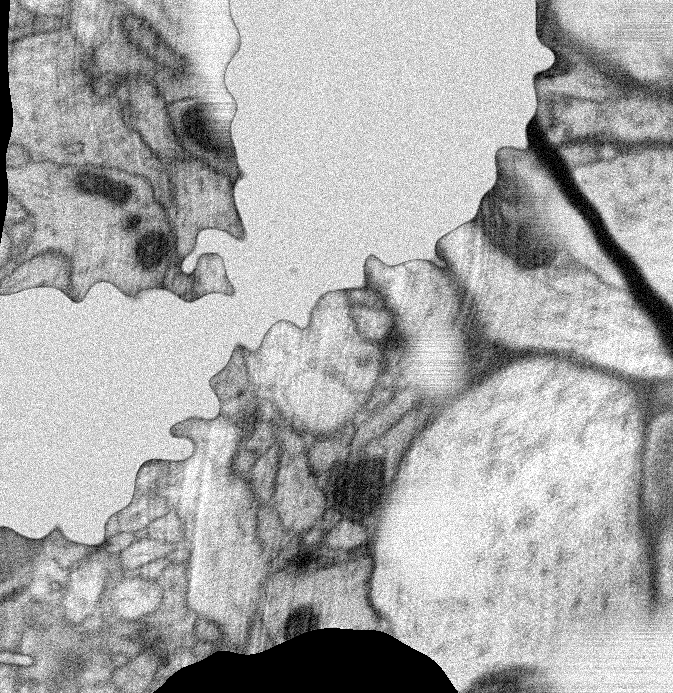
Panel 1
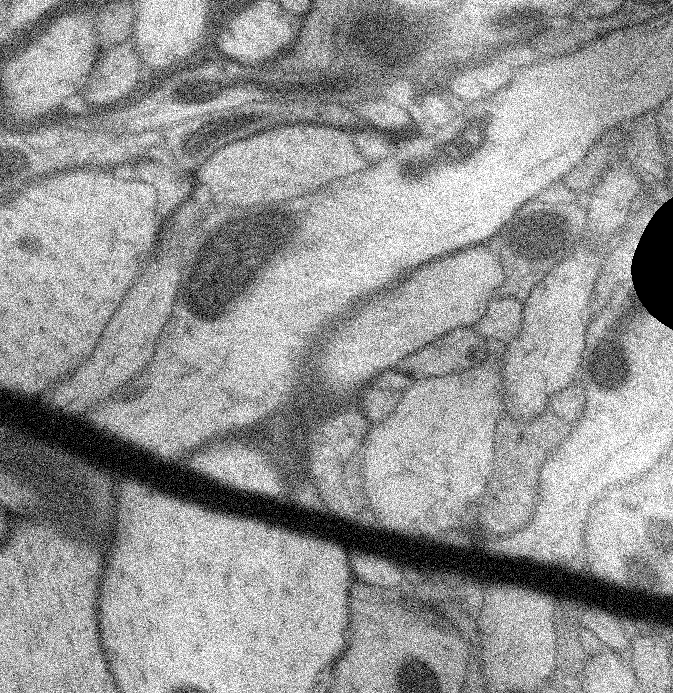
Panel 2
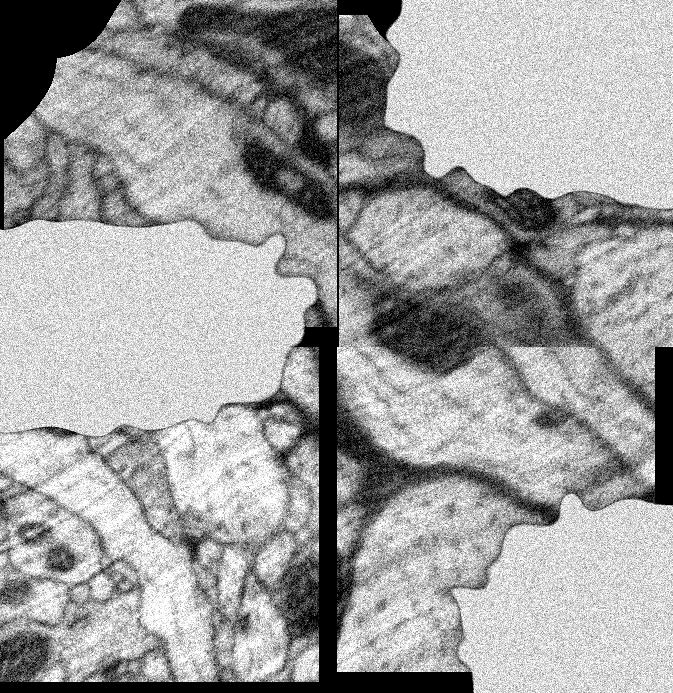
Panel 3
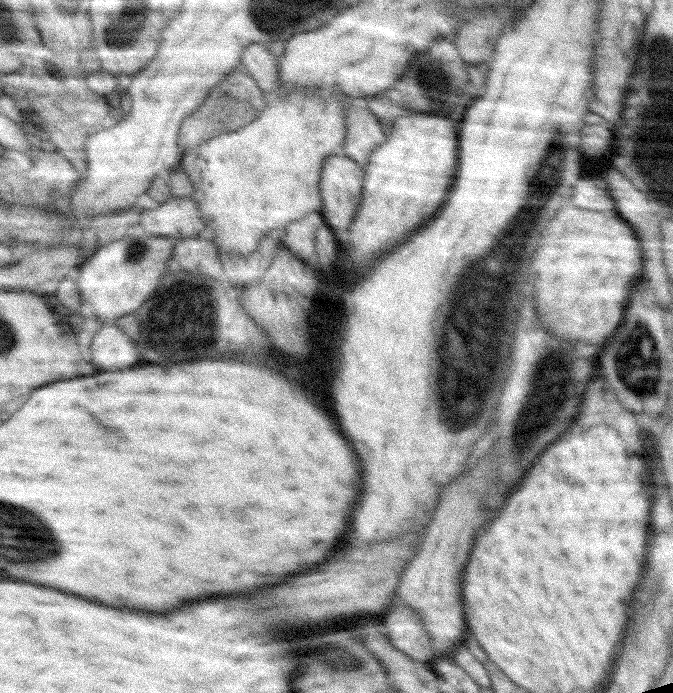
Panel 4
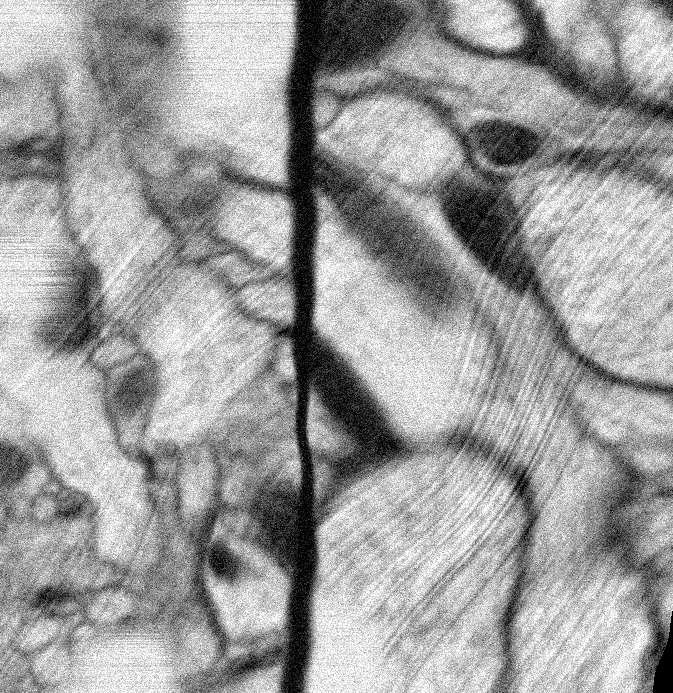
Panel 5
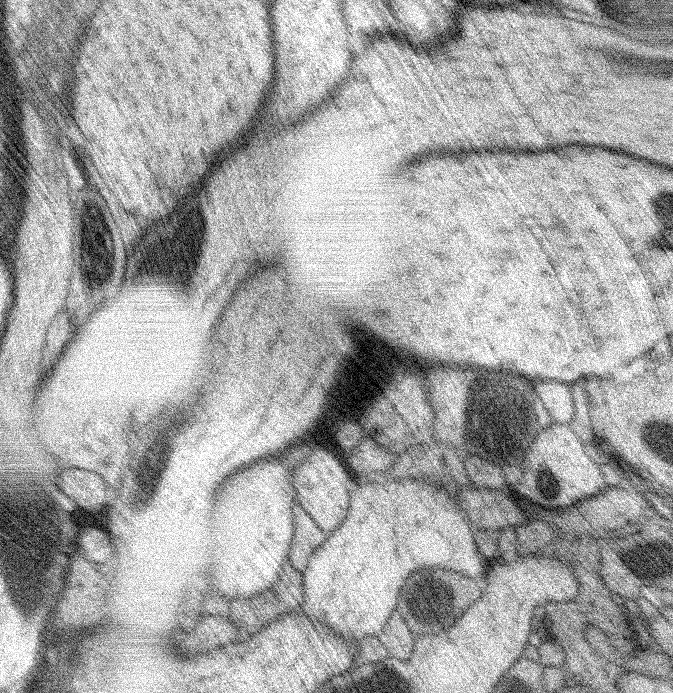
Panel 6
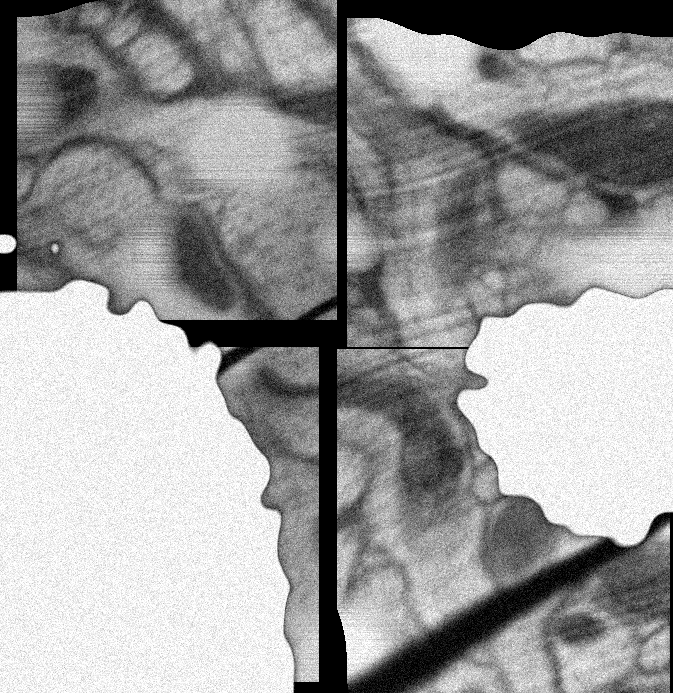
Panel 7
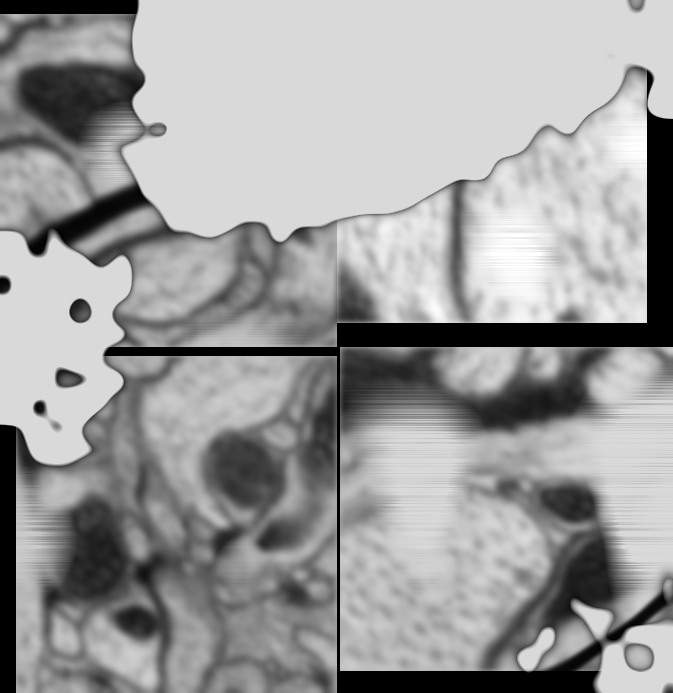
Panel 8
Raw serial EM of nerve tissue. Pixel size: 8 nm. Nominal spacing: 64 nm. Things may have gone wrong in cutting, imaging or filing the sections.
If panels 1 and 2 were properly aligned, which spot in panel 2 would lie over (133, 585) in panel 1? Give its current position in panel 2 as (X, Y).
(605, 665)

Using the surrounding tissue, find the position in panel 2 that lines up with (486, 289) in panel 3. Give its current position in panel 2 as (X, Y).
(206, 207)

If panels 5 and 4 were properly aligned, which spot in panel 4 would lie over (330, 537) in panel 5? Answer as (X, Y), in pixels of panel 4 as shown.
(207, 375)

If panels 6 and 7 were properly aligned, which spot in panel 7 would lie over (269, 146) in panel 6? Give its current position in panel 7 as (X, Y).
(228, 383)

